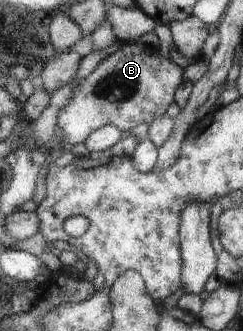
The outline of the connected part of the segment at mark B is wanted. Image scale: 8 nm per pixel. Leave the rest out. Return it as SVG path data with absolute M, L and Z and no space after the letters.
M124 42L74 91L70 105L59 113L58 131L63 131L71 144L84 144L94 131L107 125L115 125L125 133L142 122L152 125L156 119L164 117L170 103L174 103L176 89L186 80L184 68L167 55L162 57L156 49Z

